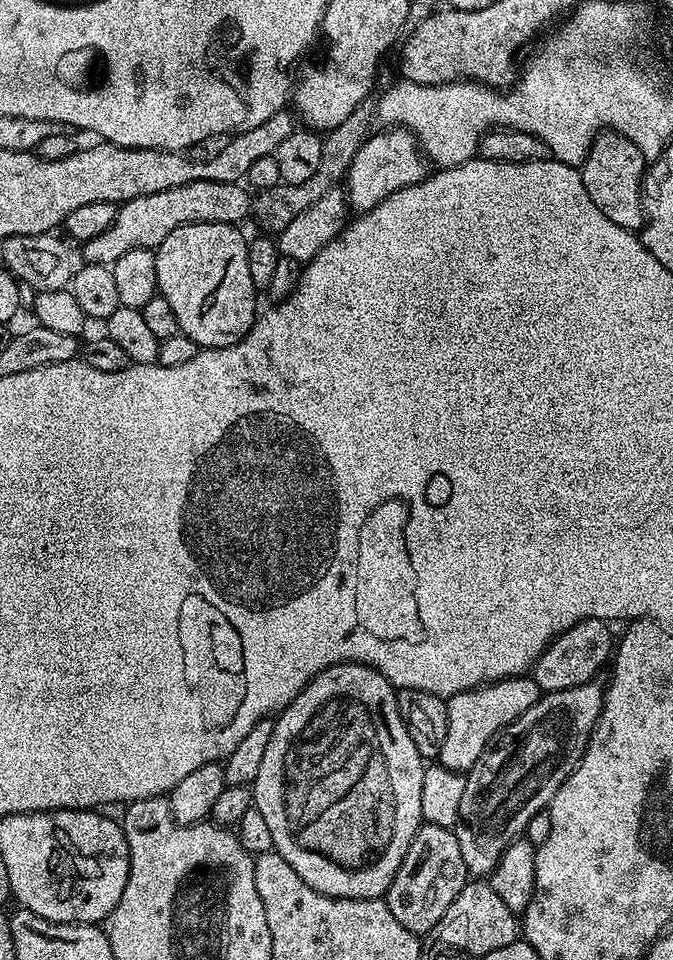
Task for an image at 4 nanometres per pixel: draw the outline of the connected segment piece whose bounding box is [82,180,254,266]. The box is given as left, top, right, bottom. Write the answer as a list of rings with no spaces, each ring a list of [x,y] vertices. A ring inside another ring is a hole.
[[[195,180],[186,186],[174,186],[158,194],[146,194],[119,205],[114,222],[98,238],[83,241],[85,264],[103,264],[111,266],[122,254],[139,248],[157,249],[170,234],[183,224],[230,224],[243,225],[243,220],[250,216],[254,200],[249,189],[243,183],[214,182],[213,180]]]

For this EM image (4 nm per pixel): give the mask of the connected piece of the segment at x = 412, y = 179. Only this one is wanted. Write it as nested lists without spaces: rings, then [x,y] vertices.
[[[392,126],[384,131],[388,132],[369,135],[358,152],[354,154],[353,161],[350,162],[346,177],[346,186],[348,184],[346,203],[353,213],[374,210],[374,206],[390,198],[390,194],[394,194],[400,188],[414,186],[429,175],[429,161],[414,133],[399,126]]]

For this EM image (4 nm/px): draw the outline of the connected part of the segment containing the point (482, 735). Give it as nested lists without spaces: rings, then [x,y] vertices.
[[[525,674],[447,697],[448,729],[446,742],[442,742],[440,747],[439,763],[452,772],[467,773],[488,751],[498,734],[503,733],[509,724],[514,723],[523,712],[530,710],[530,706],[540,701],[541,695],[542,689],[536,685],[536,681],[531,675]]]

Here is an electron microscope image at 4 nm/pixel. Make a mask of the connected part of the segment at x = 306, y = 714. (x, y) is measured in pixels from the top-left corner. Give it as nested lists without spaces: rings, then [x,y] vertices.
[[[335,664],[322,670],[275,717],[270,742],[262,754],[258,774],[250,785],[254,807],[260,811],[262,818],[266,818],[274,851],[282,854],[282,858],[286,858],[286,862],[294,866],[294,874],[298,874],[298,878],[302,878],[306,886],[318,890],[324,896],[343,900],[379,900],[387,897],[388,888],[402,866],[402,858],[406,858],[406,850],[410,850],[410,842],[423,821],[422,786],[426,764],[404,725],[396,693],[397,689],[392,687],[392,683],[382,673],[366,664]]]

